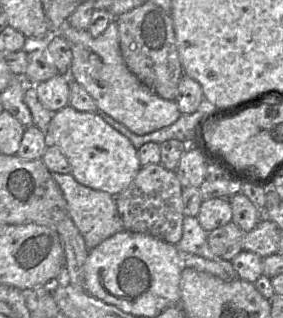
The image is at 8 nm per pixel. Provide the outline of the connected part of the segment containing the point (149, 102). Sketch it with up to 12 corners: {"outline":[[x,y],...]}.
{"outline":[[116,19],[99,37],[64,22],[68,76],[136,135],[170,126],[176,101],[128,69]]}

